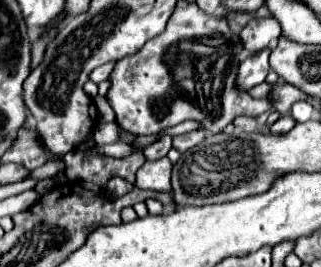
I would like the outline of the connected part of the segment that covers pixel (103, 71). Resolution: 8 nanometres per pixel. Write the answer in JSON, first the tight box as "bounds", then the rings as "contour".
{"bounds":[91,62,113,84],"contour":[[[113,62],[111,64],[103,64],[103,66],[99,66],[99,68],[95,68],[95,72],[91,72],[91,82],[95,82],[95,84],[99,84],[99,82],[103,82],[103,80],[107,80],[109,78],[109,74],[111,74],[111,70],[113,70]]]}

